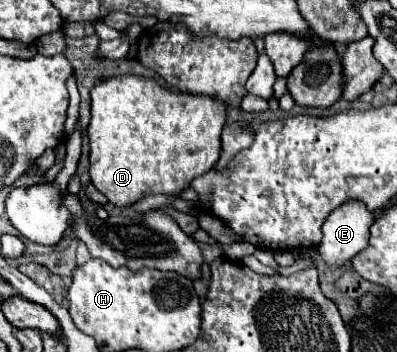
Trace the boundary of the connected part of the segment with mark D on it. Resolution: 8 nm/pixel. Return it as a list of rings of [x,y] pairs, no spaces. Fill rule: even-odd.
[[[126,74],[98,82],[90,90],[92,118],[86,130],[90,142],[90,180],[118,206],[132,204],[148,194],[178,194],[194,178],[212,170],[220,158],[220,132],[226,124],[226,106],[206,95],[176,94],[152,78]]]

